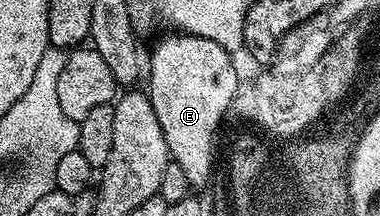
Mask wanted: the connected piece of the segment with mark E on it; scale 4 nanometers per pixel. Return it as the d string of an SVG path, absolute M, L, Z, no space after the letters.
M175 32L154 49L150 57L150 89L148 96L160 119L170 160L188 175L191 187L211 180L215 171L214 136L219 136L221 116L237 93L237 71L231 50L212 43L212 39L191 33Z

